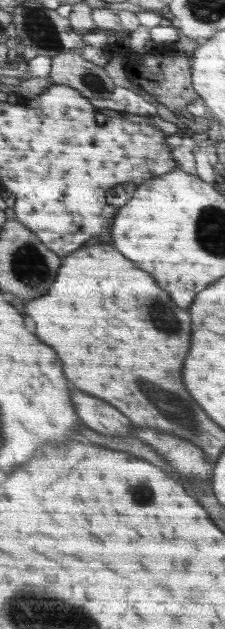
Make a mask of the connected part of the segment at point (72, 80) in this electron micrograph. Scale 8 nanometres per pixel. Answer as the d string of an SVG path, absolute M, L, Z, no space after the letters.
M77 50L51 57L51 71L48 75L53 84L73 87L88 99L108 100L116 88L103 67L90 62Z

